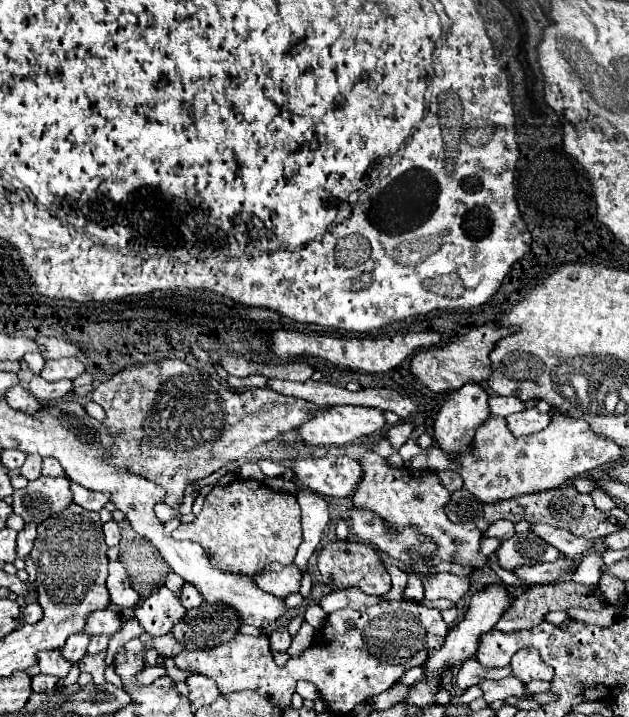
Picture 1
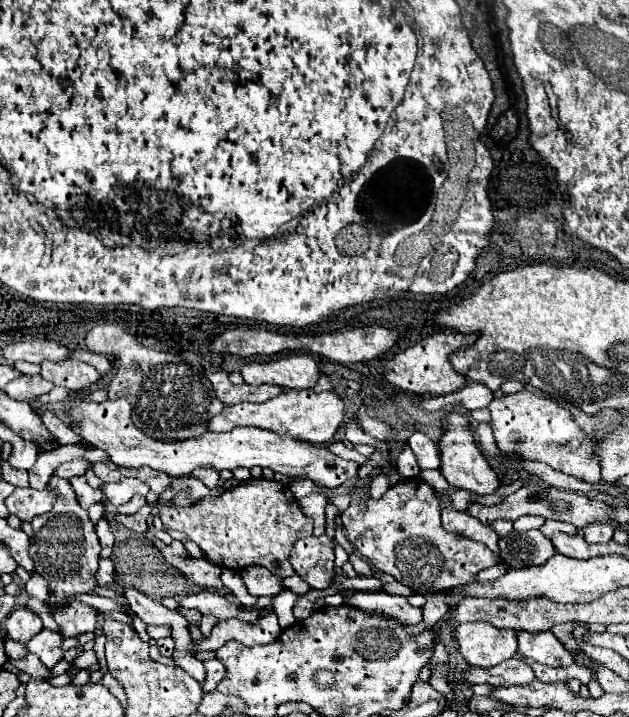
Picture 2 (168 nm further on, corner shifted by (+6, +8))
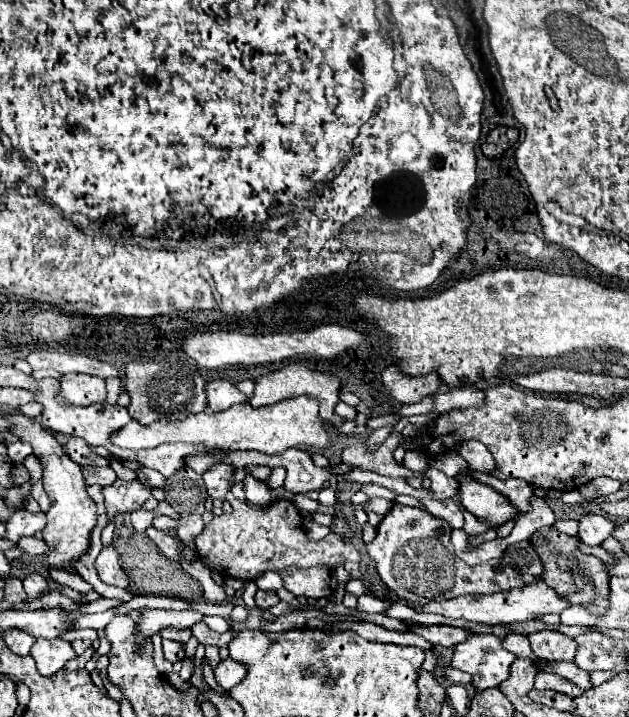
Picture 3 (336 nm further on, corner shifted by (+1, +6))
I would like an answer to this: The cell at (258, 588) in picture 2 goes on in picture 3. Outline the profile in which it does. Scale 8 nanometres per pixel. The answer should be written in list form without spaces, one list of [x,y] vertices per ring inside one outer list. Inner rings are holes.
[[[259,589],[257,595],[255,595],[255,601],[257,601],[259,607],[269,607],[269,605],[279,603],[279,595],[273,593],[273,591],[263,591],[263,589]]]

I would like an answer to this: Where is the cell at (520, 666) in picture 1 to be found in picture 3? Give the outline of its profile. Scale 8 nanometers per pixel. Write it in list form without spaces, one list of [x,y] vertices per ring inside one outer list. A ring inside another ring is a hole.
[[[537,631],[527,635],[533,653],[543,661],[573,661],[577,643],[559,631]]]

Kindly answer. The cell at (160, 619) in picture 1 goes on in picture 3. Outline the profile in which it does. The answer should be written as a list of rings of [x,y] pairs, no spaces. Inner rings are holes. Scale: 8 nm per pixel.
[[[163,639],[163,653],[165,653],[165,659],[169,659],[171,663],[183,659],[183,651],[181,651],[179,643],[171,641],[171,639]]]

